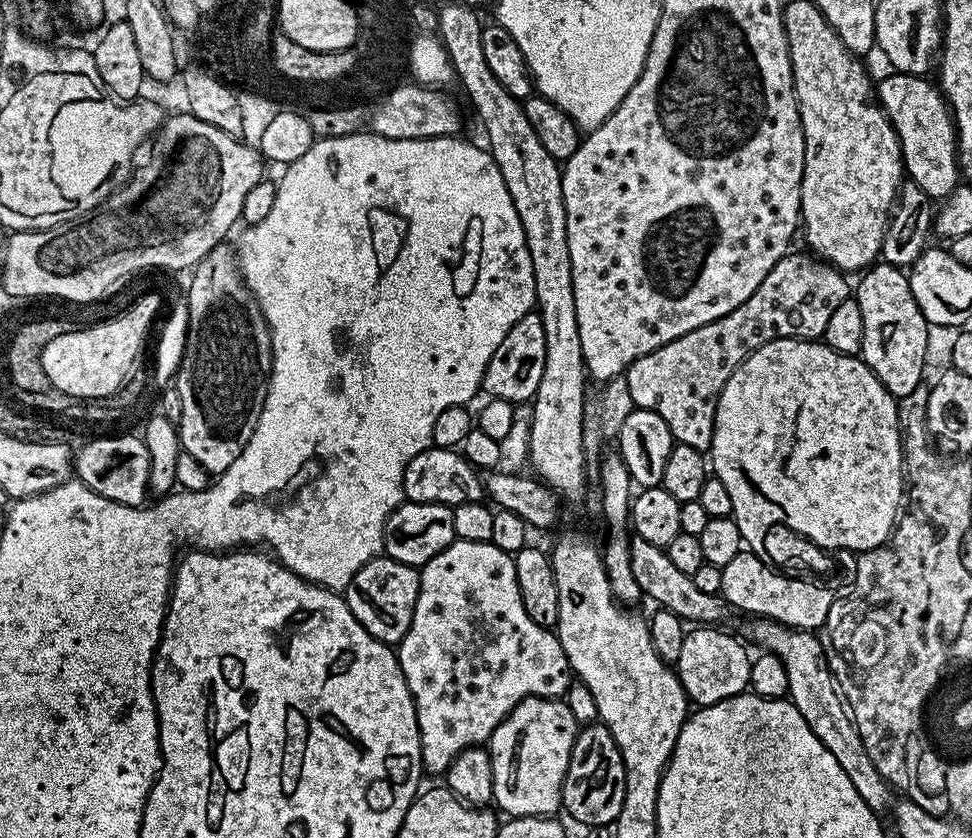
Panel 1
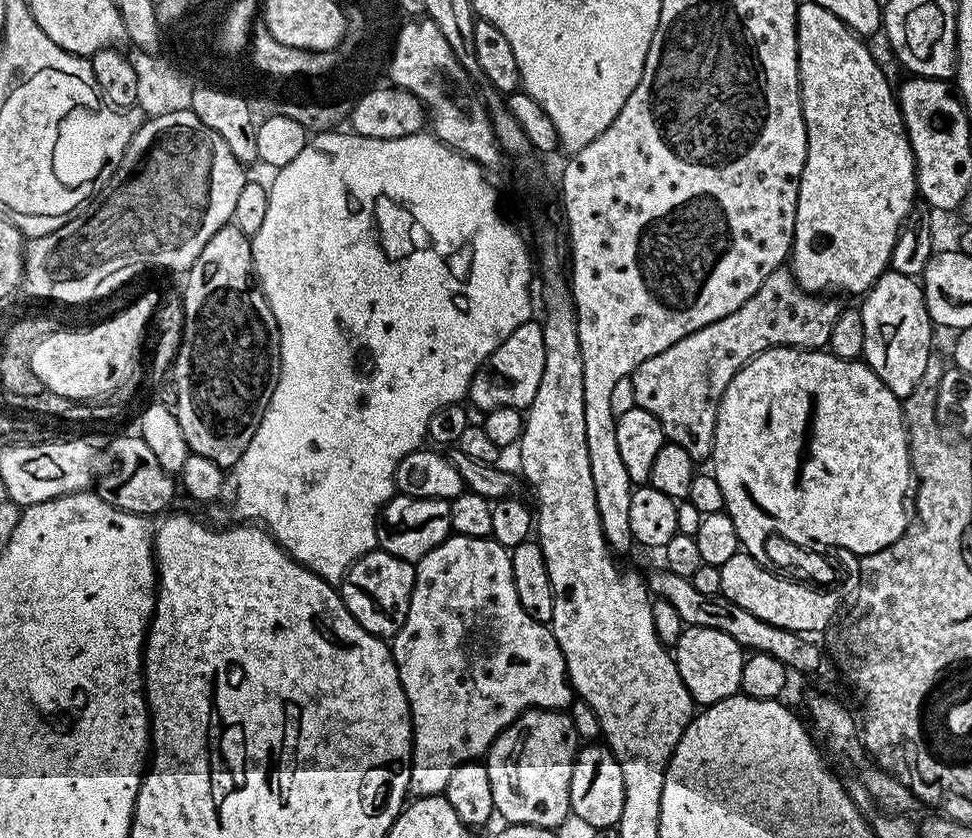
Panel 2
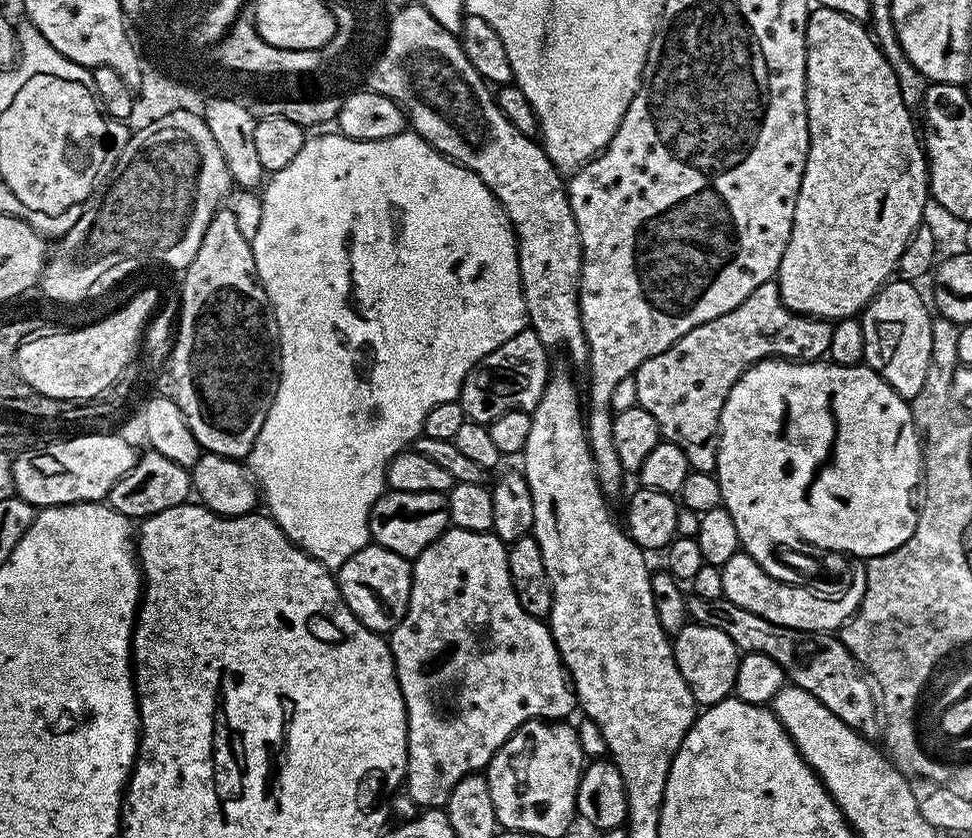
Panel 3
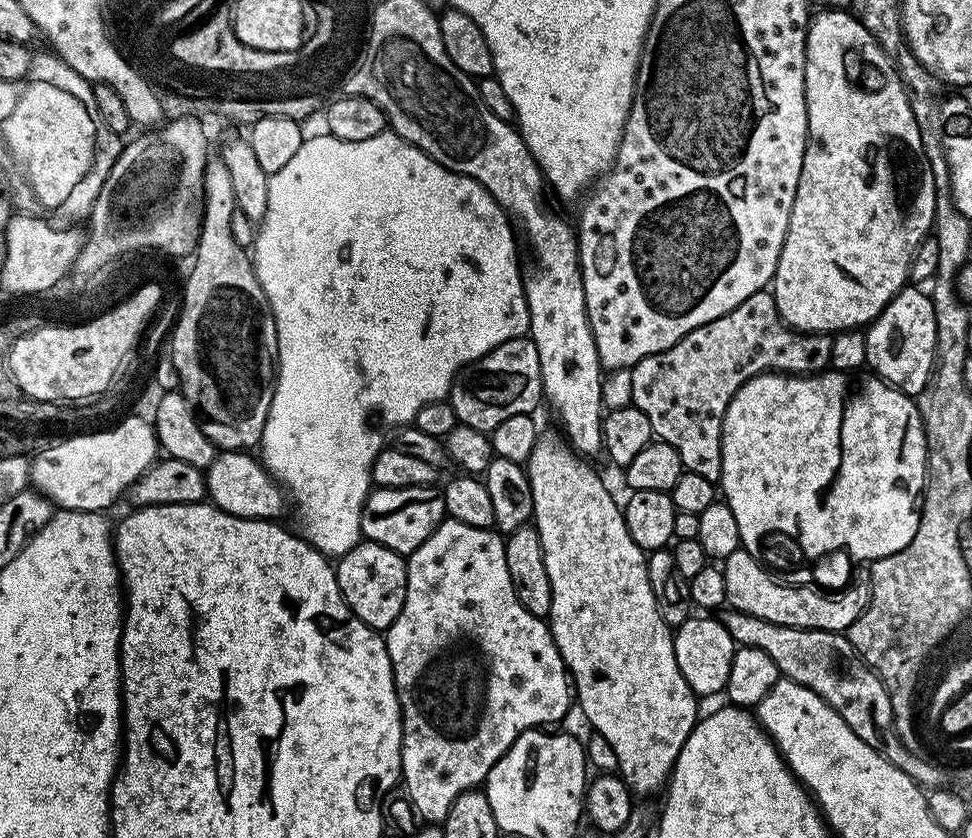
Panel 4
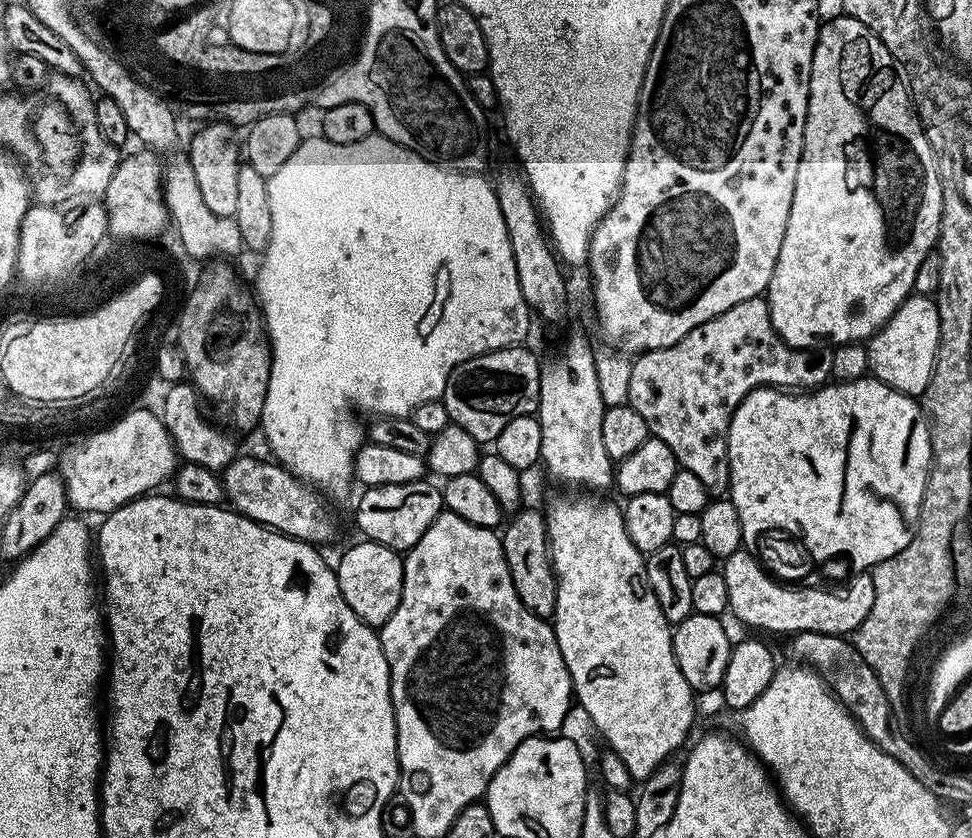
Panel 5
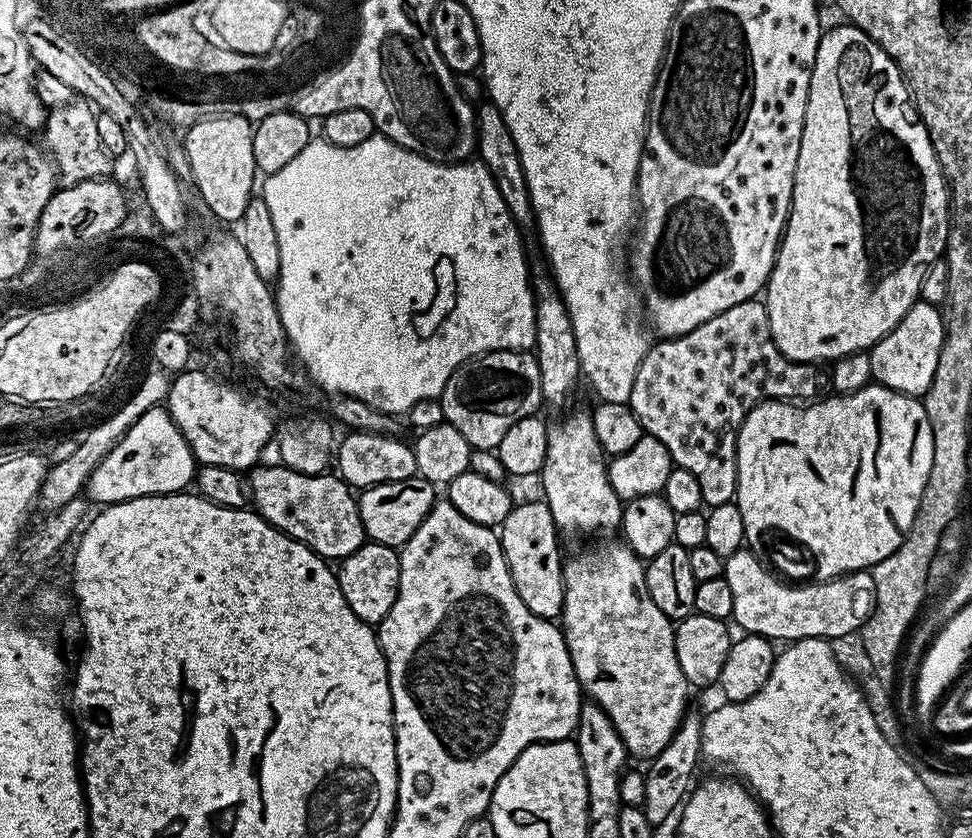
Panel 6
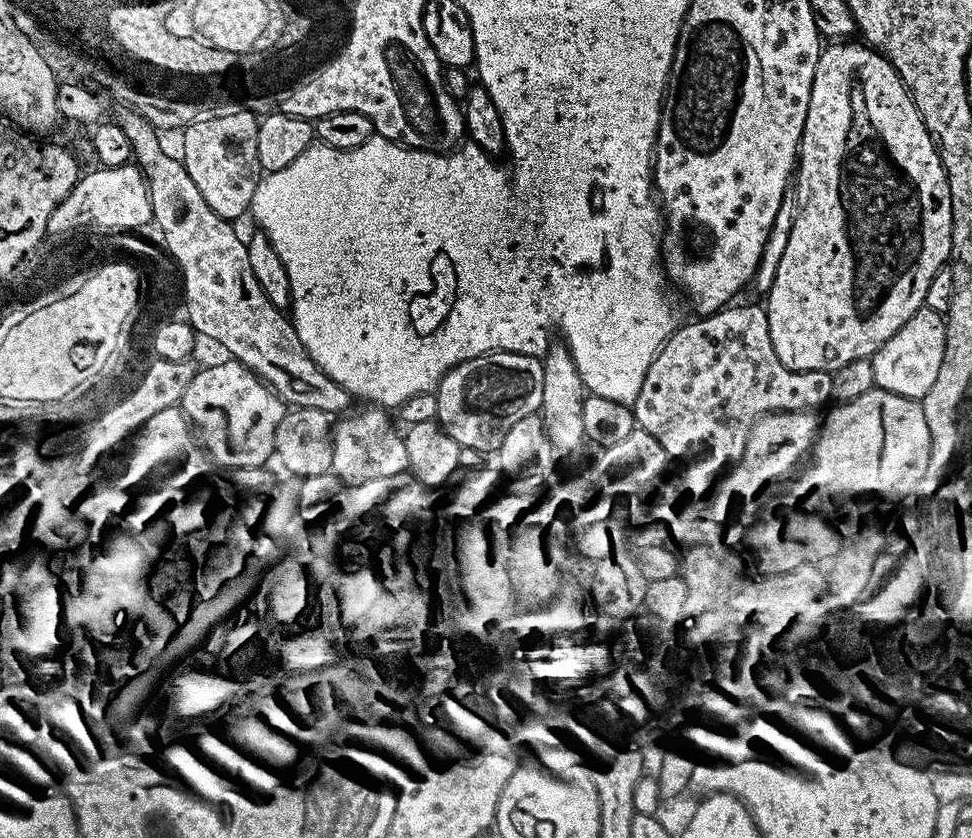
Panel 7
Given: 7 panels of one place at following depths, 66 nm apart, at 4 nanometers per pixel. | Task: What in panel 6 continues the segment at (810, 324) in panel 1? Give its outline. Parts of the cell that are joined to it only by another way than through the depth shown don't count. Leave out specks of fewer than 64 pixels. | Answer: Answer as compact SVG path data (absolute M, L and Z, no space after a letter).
M760 298L738 302L738 306L722 310L722 314L686 334L657 341L642 358L638 374L634 374L634 390L630 390L627 405L638 418L641 429L666 446L673 465L690 470L698 478L708 508L731 504L736 494L736 434L744 414L763 399L815 401L826 388L825 369L823 372L820 369L823 367L816 364L797 364L778 350L770 330L768 305Z

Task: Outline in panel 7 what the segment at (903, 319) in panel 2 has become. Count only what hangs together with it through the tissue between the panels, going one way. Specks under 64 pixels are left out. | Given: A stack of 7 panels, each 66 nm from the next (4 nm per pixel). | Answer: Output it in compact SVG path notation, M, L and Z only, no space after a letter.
M919 308L873 356L874 382L876 387L923 401L926 390L934 386L934 377L942 367L942 350L946 350L946 326L944 316L929 308Z

